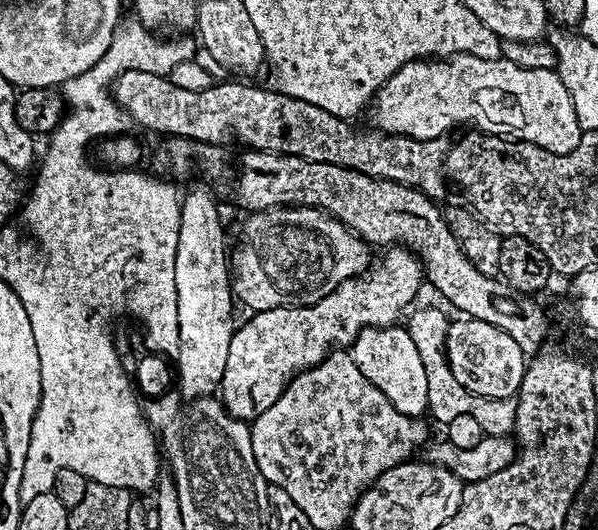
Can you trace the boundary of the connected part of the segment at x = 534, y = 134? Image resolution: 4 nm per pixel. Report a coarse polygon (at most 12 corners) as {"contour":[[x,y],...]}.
{"contour":[[467,51],[413,59],[374,93],[385,135],[461,123],[567,155],[558,72]]}

